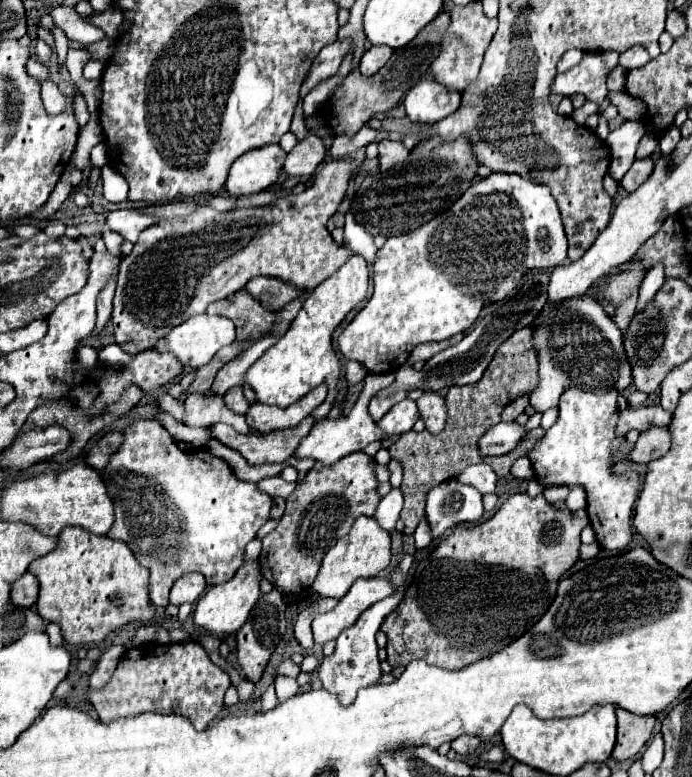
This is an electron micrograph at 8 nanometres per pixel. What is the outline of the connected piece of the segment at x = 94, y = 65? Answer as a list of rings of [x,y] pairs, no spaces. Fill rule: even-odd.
[[[89,61],[83,67],[83,77],[85,79],[99,79],[101,73],[103,73],[103,63],[101,61]]]

